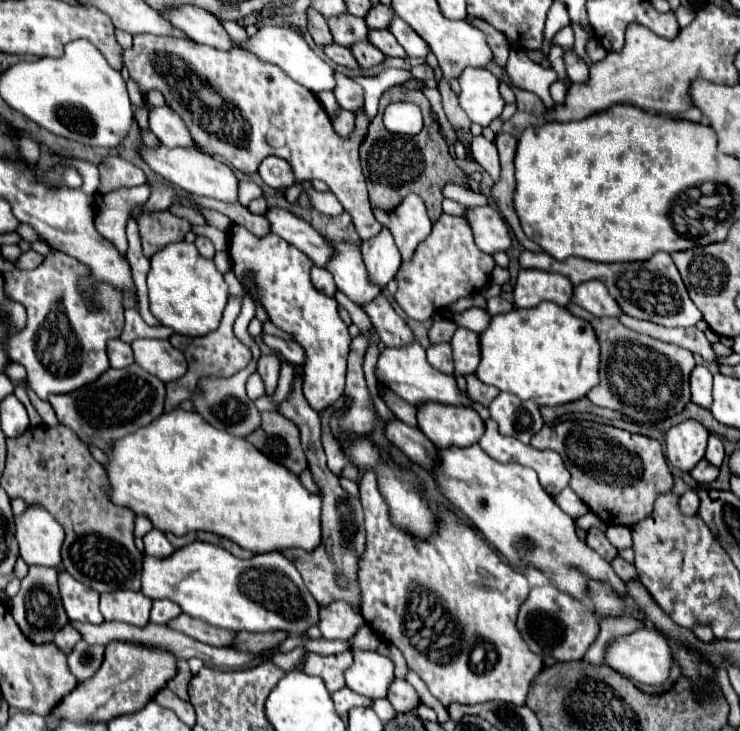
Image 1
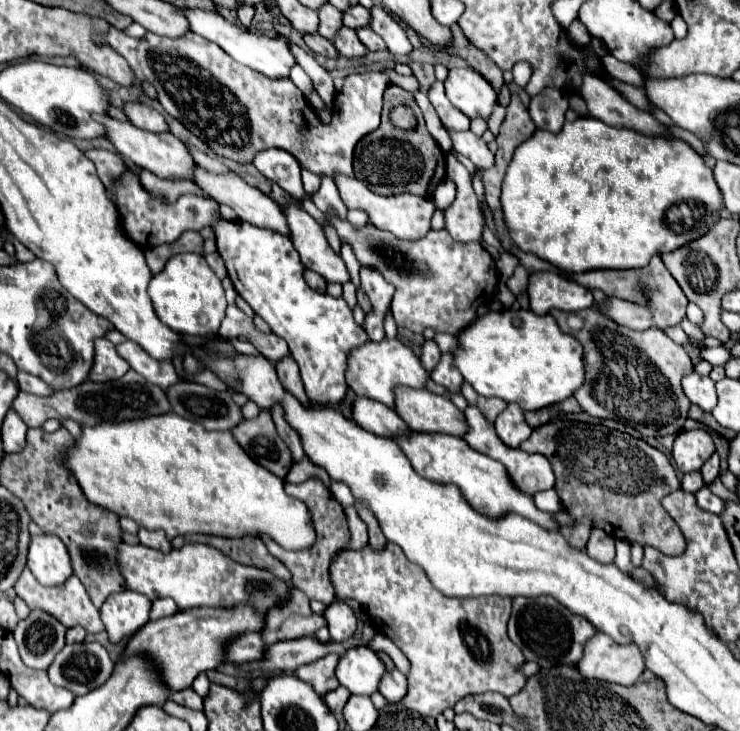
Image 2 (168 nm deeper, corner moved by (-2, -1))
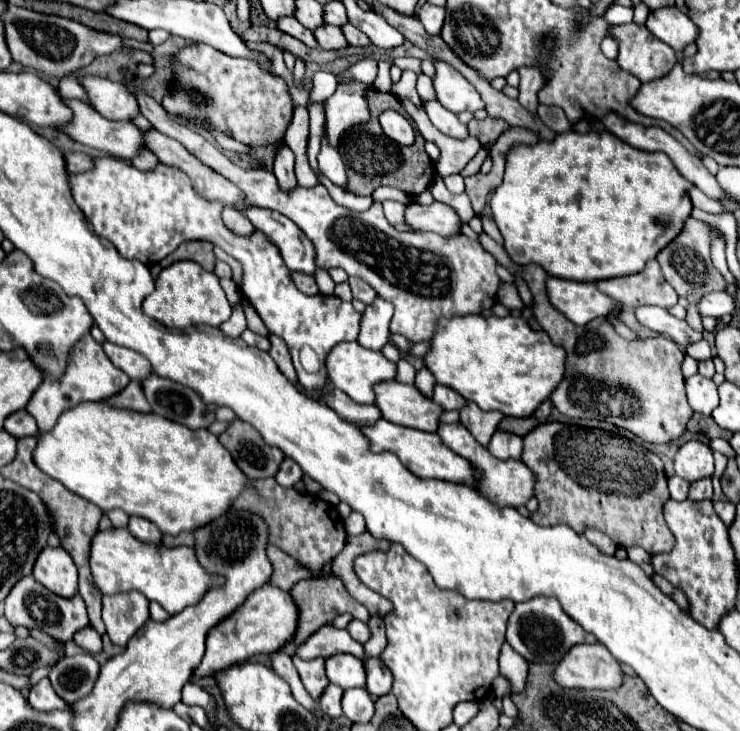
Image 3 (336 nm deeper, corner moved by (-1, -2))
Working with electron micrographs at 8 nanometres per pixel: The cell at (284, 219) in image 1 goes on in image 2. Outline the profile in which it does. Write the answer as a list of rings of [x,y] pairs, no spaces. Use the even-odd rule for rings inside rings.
[[[196,166],[194,168],[194,178],[192,182],[204,192],[208,194],[212,200],[216,200],[218,204],[226,204],[230,206],[240,220],[244,222],[250,222],[254,226],[260,226],[260,228],[270,228],[274,232],[280,232],[280,234],[286,234],[288,236],[288,226],[286,226],[286,216],[282,214],[280,206],[270,198],[266,196],[264,192],[260,192],[258,188],[246,184],[238,174],[234,172],[226,172],[226,174],[212,174],[208,170],[204,170],[202,166]]]

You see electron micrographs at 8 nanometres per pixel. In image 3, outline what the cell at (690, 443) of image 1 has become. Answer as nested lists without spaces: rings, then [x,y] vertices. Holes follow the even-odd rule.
[[[697,439],[687,441],[675,453],[675,473],[687,481],[697,481],[713,475],[713,451]]]

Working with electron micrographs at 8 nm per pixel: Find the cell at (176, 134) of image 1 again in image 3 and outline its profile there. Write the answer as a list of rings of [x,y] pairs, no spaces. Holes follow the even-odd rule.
[[[81,77],[85,91],[89,93],[93,109],[103,117],[115,121],[131,121],[141,113],[137,99],[123,83],[113,83],[99,77]]]

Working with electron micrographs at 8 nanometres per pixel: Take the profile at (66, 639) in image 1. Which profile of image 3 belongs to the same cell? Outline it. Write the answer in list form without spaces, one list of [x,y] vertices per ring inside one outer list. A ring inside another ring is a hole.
[[[85,627],[85,629],[77,631],[75,637],[73,637],[73,641],[79,647],[83,647],[85,651],[89,651],[89,653],[101,651],[101,635],[97,631],[93,631],[93,627]]]

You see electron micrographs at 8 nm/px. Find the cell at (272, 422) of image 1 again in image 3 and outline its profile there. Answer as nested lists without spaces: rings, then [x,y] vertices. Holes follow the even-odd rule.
[[[235,419],[227,431],[219,435],[221,443],[231,451],[235,463],[251,477],[265,479],[275,477],[281,461],[285,459],[283,451],[267,445],[259,431],[251,423]]]

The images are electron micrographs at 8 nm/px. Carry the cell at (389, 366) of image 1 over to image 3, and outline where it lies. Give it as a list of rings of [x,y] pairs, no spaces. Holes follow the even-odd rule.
[[[357,341],[353,343],[339,343],[333,347],[333,351],[327,357],[327,371],[331,377],[331,383],[345,391],[353,401],[357,403],[375,403],[375,391],[373,387],[381,381],[393,381],[397,375],[397,365],[383,357],[381,351],[371,351],[361,347]]]

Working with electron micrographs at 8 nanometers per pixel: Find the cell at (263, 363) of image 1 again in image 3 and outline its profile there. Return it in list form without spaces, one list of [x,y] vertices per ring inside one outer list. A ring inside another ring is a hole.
[[[285,457],[285,461],[281,463],[275,479],[281,487],[293,487],[301,479],[301,475],[303,475],[301,467],[297,467],[297,463],[293,463],[293,459]]]

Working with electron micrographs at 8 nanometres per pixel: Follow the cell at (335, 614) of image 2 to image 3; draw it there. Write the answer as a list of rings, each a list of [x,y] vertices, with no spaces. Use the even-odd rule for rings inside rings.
[[[353,619],[353,621],[347,625],[347,631],[349,631],[349,635],[351,635],[355,641],[361,641],[361,643],[365,643],[365,641],[371,637],[371,631],[369,631],[367,623],[361,623],[361,621],[357,621],[357,619]]]

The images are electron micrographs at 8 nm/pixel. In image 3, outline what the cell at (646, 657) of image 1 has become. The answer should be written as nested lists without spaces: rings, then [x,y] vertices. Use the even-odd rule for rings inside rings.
[[[599,641],[569,649],[553,675],[563,687],[575,689],[617,689],[625,679],[621,663]]]

